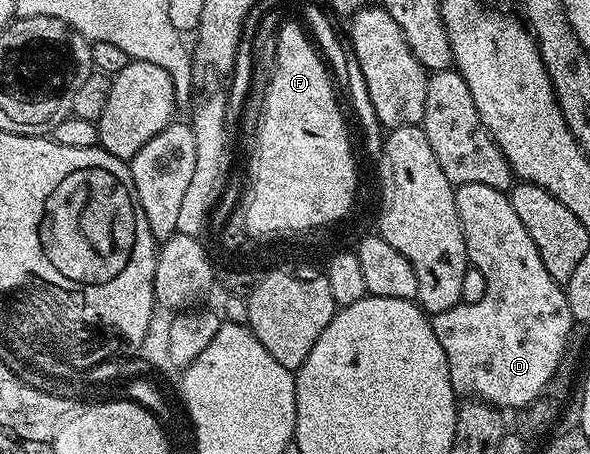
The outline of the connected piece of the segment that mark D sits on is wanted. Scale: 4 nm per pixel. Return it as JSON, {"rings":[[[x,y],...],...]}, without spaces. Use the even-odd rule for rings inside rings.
{"rings":[[[480,182],[465,184],[456,189],[455,203],[463,225],[465,248],[472,259],[483,258],[481,266],[487,275],[487,287],[481,300],[463,302],[434,315],[431,327],[445,351],[449,380],[456,395],[500,408],[522,408],[543,391],[545,384],[549,384],[567,350],[567,340],[573,334],[567,291],[553,280],[553,276],[549,276],[545,264],[541,264],[537,244],[533,244],[529,232],[525,232],[525,224],[517,220],[517,212],[513,212],[513,204],[504,191]]]}

